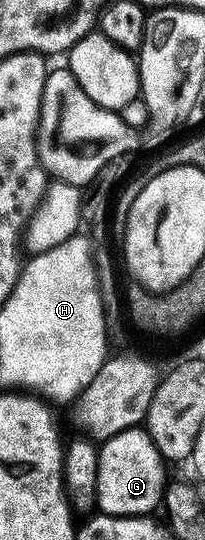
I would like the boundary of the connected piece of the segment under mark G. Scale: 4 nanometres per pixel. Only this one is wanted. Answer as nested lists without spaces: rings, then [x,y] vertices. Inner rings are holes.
[[[134,427],[119,431],[100,446],[97,455],[95,505],[107,517],[144,517],[162,504],[167,478],[166,462],[155,447],[148,429]]]

